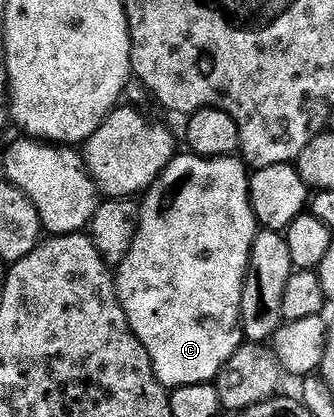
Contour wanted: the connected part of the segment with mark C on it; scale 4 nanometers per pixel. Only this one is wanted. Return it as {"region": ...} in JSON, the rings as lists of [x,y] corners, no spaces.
{"region":[[[177,153],[167,163],[167,167],[147,188],[138,206],[138,219],[135,224],[135,235],[129,245],[124,259],[114,268],[115,288],[121,301],[121,309],[125,309],[125,317],[141,345],[145,345],[145,353],[149,353],[149,361],[153,365],[153,373],[157,381],[168,389],[194,383],[209,383],[214,380],[216,373],[233,357],[233,353],[244,342],[243,327],[239,324],[241,309],[241,293],[243,278],[247,272],[249,249],[253,245],[253,237],[257,230],[255,210],[251,207],[251,180],[248,164],[244,163],[238,154],[233,155],[192,155]]]}

